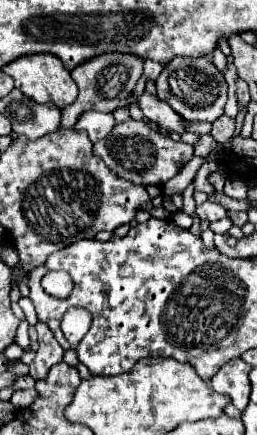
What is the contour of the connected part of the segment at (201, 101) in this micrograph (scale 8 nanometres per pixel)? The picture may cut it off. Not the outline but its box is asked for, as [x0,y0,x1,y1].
[156,57,228,123]

